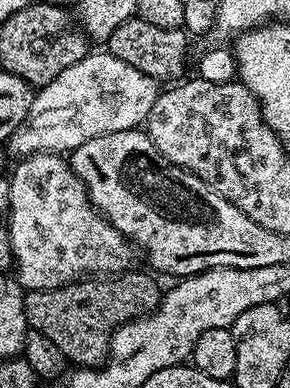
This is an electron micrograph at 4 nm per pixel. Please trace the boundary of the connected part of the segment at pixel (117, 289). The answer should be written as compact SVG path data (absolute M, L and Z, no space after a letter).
M136 270L111 277L85 277L49 291L27 292L24 312L29 328L50 337L69 364L80 369L99 368L108 358L108 340L113 331L132 319L149 315L160 304L162 287L147 270Z

